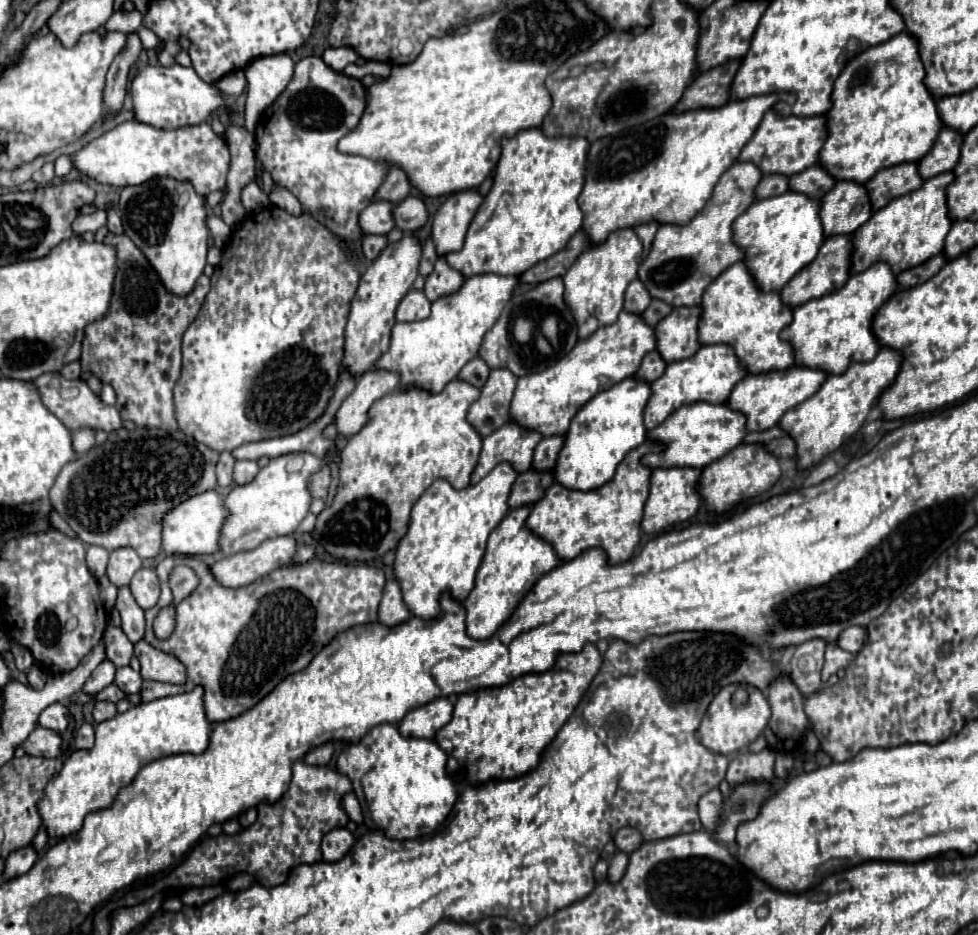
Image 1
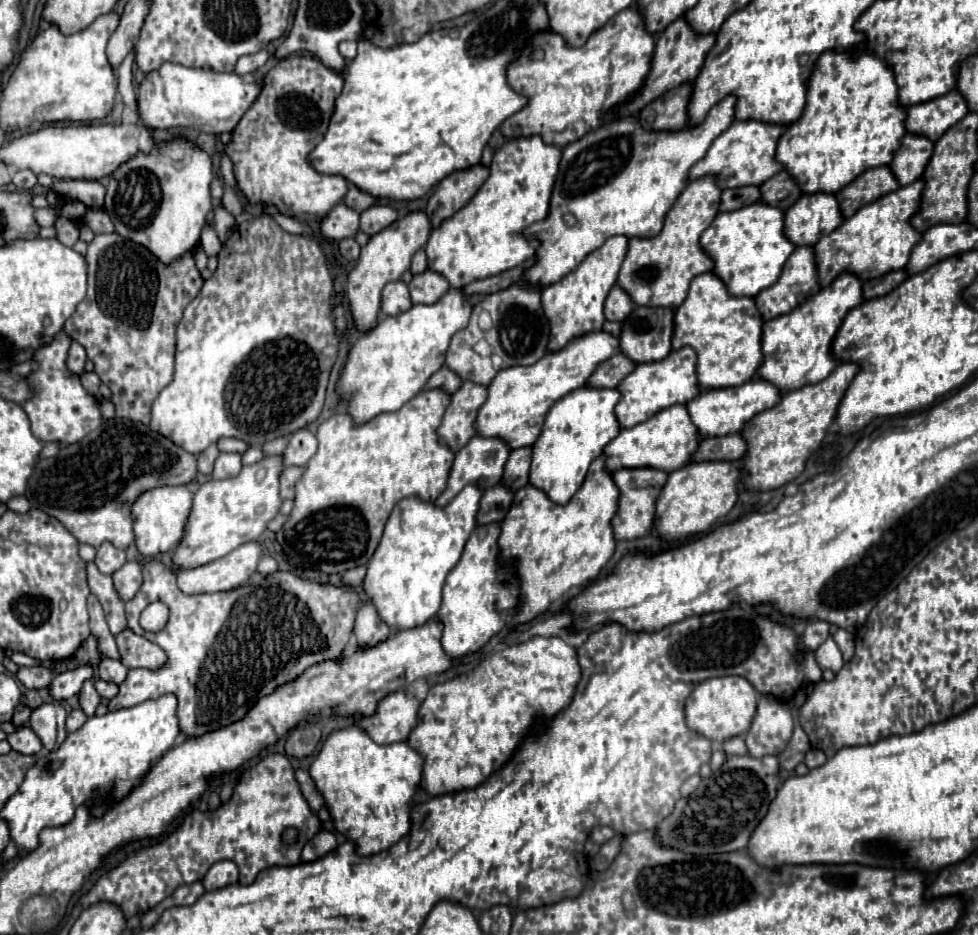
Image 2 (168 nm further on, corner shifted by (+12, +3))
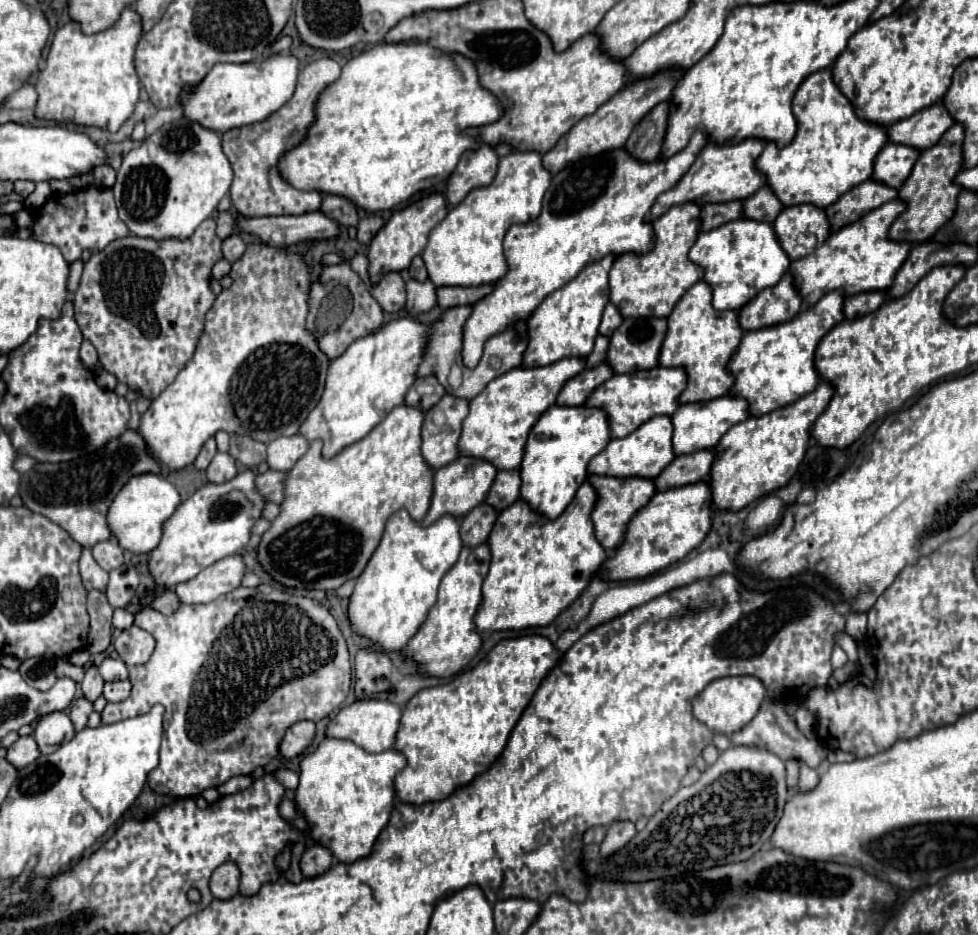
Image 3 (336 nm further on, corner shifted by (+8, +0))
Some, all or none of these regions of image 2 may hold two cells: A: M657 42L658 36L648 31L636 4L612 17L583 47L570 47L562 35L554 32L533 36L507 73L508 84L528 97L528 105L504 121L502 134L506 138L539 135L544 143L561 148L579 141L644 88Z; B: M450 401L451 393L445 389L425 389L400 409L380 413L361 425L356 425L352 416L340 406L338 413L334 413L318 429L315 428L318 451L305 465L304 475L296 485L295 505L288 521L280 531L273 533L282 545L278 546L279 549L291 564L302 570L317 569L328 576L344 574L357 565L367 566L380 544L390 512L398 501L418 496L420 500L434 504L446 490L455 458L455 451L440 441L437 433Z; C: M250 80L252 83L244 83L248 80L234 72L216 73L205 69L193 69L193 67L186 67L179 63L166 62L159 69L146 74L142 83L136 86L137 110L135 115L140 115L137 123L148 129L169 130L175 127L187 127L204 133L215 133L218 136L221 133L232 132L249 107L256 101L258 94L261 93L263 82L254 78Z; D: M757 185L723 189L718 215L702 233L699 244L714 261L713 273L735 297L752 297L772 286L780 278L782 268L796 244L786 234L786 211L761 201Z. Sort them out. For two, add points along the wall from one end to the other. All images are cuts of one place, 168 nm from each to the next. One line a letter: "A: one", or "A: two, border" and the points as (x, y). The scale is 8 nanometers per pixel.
A: one
B: one
C: one
D: two, border (760, 201), (739, 208), (719, 212)

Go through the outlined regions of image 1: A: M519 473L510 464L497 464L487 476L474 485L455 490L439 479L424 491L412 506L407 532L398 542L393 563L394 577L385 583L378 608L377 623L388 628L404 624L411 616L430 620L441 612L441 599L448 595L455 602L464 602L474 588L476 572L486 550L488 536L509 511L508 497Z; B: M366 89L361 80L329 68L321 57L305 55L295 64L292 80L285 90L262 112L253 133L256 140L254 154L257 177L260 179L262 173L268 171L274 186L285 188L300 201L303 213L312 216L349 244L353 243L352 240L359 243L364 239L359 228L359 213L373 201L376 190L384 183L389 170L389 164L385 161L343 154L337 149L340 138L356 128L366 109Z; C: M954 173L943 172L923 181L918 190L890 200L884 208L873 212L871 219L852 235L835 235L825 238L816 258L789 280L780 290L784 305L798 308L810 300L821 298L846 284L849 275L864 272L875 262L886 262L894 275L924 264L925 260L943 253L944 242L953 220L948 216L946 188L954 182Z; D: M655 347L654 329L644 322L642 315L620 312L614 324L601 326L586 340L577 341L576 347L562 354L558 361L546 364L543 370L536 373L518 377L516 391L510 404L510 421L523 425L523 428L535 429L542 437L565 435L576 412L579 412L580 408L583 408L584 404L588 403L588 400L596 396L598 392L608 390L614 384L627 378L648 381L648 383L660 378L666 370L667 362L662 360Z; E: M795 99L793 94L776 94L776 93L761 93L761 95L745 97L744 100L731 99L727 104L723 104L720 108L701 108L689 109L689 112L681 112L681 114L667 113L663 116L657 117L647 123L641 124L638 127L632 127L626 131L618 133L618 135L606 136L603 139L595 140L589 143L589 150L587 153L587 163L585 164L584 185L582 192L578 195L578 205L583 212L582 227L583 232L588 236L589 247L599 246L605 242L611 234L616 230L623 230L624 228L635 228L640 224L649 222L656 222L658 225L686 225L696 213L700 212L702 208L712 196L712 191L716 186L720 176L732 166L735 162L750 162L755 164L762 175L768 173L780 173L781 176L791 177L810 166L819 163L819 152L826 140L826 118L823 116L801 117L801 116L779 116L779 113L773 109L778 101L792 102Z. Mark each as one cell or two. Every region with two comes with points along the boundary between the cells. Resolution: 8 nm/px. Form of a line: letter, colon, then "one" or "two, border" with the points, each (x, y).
A: two, border (394, 579), (398, 582), (403, 602), (411, 615)
B: one
C: two, border (851, 235), (850, 255), (849, 274)
D: two, border (654, 350), (649, 351), (639, 361), (639, 365), (631, 377)
E: two, border (772, 109), (768, 109), (763, 114), (755, 130), (739, 150), (735, 161)

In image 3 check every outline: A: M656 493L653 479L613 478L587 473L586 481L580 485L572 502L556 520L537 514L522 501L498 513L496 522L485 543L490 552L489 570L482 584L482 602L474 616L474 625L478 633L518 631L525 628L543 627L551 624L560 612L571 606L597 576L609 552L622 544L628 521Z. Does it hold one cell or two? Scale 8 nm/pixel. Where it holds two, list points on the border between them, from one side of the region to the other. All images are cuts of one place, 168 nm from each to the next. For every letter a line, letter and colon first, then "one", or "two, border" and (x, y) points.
A: two, border (585, 481), (595, 491), (595, 503), (589, 516), (593, 534), (608, 552)

